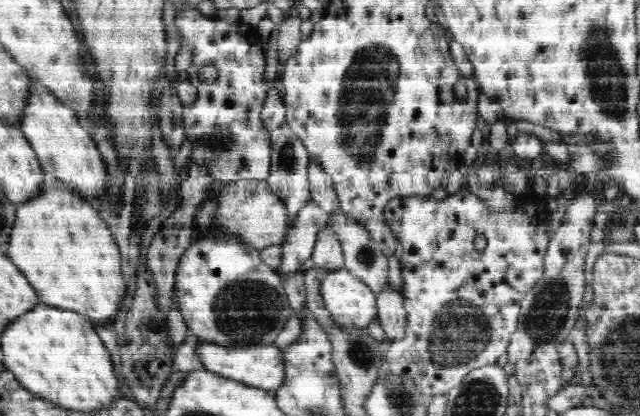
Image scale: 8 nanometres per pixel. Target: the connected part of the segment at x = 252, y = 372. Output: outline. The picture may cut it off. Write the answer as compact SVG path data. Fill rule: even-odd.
M203 342L196 347L197 357L204 369L218 373L227 379L239 380L251 387L259 387L270 392L282 385L286 378L285 352L274 343L269 345L228 348L211 342Z

